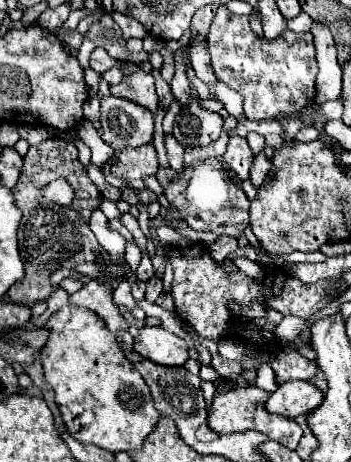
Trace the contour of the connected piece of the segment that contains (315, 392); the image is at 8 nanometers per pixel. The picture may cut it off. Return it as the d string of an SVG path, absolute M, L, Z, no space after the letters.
M286 381L270 395L266 409L270 413L296 419L298 415L312 413L322 401L324 393L316 385L308 381Z

